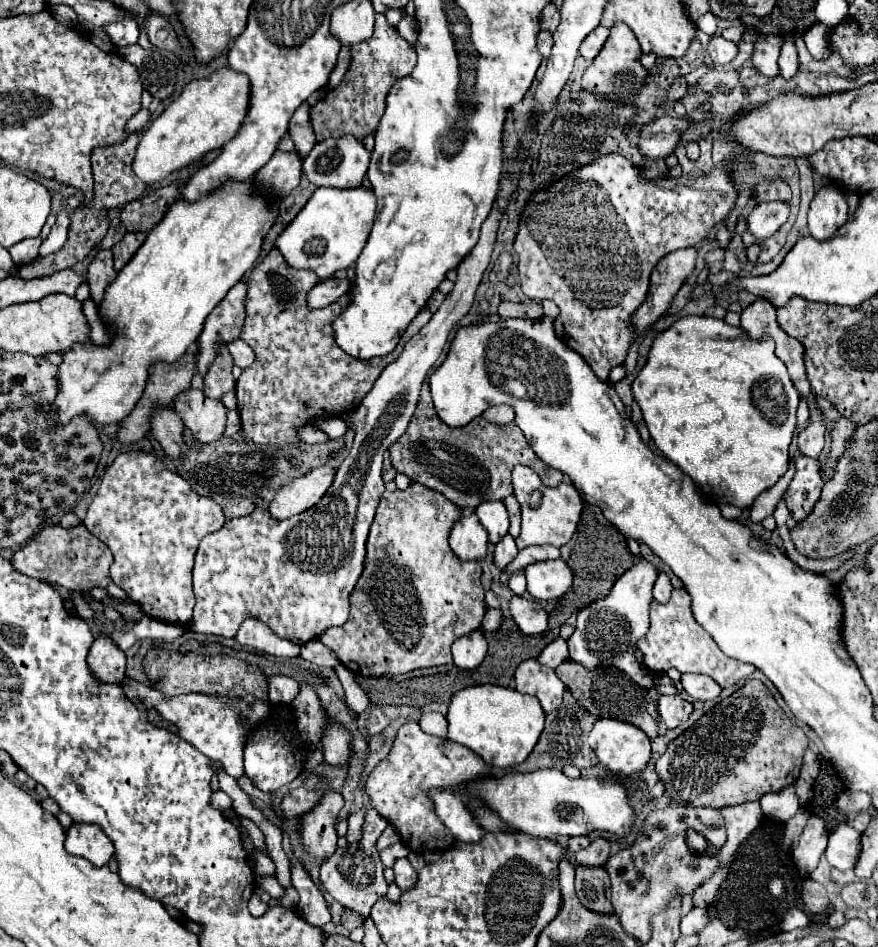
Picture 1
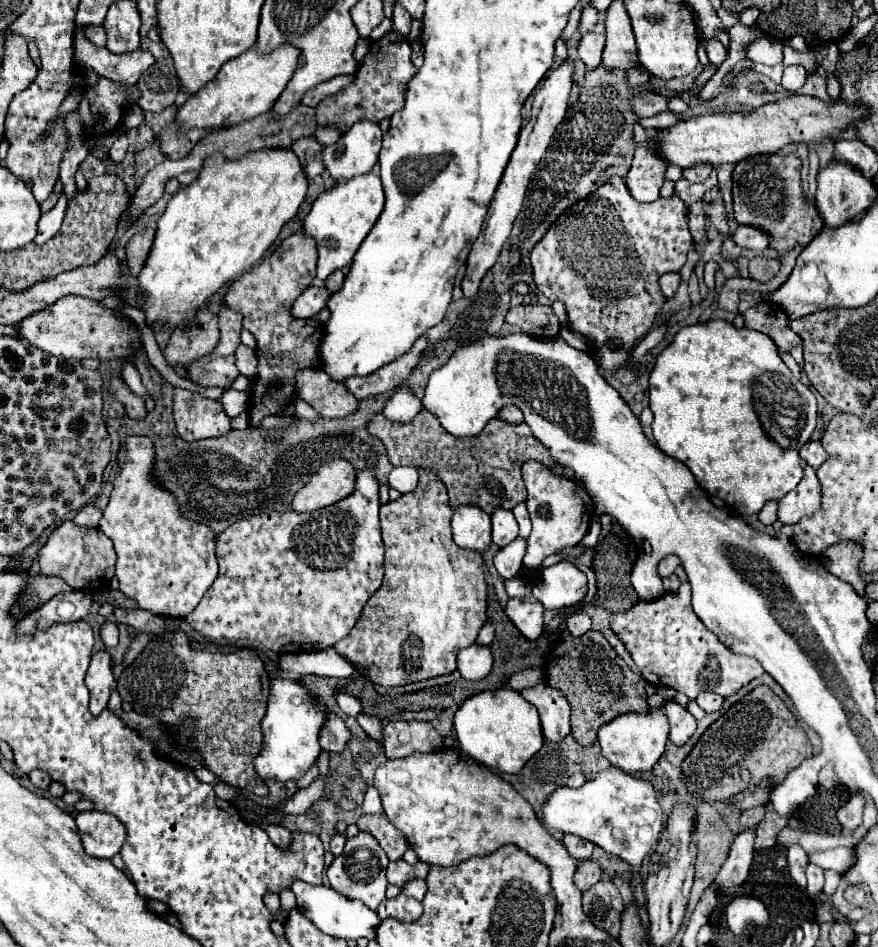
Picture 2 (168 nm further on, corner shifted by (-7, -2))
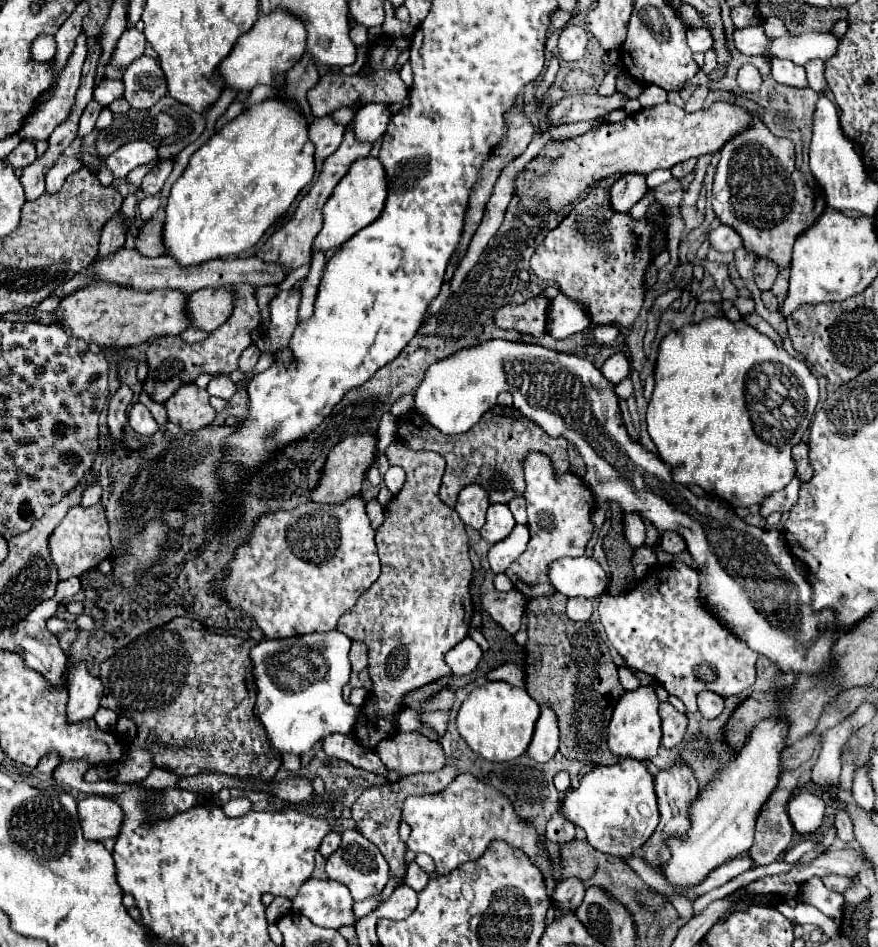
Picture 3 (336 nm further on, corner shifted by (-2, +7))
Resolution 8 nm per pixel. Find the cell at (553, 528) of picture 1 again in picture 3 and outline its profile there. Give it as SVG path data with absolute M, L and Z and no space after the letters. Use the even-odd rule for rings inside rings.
M527 453L523 461L525 469L525 501L529 515L529 545L521 553L521 557L505 571L505 575L513 581L515 589L519 589L529 599L539 595L553 593L553 587L547 581L547 565L561 557L581 557L585 553L585 545L593 535L593 525L589 521L589 513L593 507L593 495L589 487L573 473L555 475L551 461L543 453Z

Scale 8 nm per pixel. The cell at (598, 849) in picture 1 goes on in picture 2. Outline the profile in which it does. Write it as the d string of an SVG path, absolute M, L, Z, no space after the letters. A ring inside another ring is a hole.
M584 860L582 866L576 870L574 874L574 884L580 892L586 892L590 890L598 880L602 878L602 870L598 866L598 862L592 862L592 860Z

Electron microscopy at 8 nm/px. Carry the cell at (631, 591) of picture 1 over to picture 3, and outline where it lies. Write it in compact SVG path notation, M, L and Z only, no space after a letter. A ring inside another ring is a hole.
M665 533L661 537L661 543L659 545L661 545L661 549L665 553L671 553L671 555L677 555L677 553L685 551L685 541L677 533Z

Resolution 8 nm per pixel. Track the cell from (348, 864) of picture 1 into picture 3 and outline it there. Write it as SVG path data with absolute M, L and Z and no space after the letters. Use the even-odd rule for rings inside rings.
M345 829L341 833L341 845L339 845L339 849L331 857L327 857L325 871L327 871L329 879L347 885L355 901L363 901L363 899L379 893L385 887L387 879L389 879L389 865L387 865L385 857L357 829Z

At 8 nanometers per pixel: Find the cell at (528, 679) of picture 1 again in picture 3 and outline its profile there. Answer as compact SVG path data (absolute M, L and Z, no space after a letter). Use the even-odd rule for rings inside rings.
M541 705L541 715L535 723L535 733L529 743L527 755L535 761L549 761L559 747L559 727L557 715L549 705Z

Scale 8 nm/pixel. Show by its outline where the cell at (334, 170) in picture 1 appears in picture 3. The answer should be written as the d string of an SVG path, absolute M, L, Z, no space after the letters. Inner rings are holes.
M383 103L363 105L351 121L351 129L355 133L355 139L359 139L359 143L373 145L385 133L389 117L391 115L387 111L387 105L383 105Z

